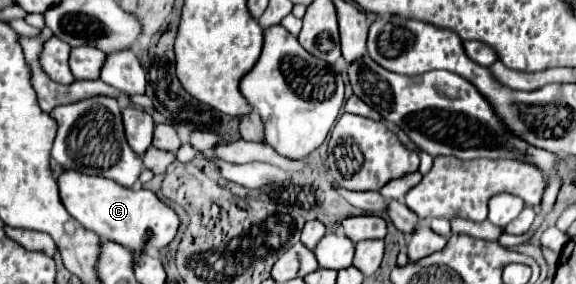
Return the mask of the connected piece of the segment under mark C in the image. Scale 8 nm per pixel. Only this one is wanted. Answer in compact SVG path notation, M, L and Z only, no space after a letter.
M62 171L58 187L68 213L86 229L94 231L102 241L120 243L130 251L158 251L166 247L178 231L178 215L148 189L126 189L110 179L90 177L78 171Z

